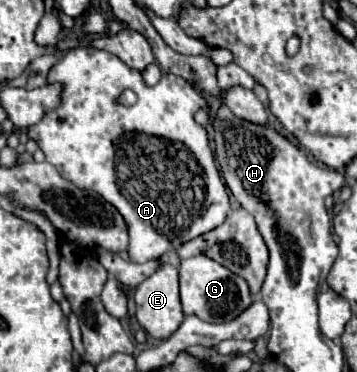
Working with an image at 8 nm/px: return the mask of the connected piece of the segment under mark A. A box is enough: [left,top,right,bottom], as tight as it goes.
[29,46,229,262]

